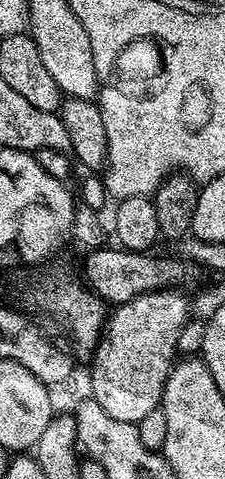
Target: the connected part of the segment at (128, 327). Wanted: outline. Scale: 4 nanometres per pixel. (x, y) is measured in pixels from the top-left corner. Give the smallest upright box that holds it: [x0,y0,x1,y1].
[89,288,191,423]

